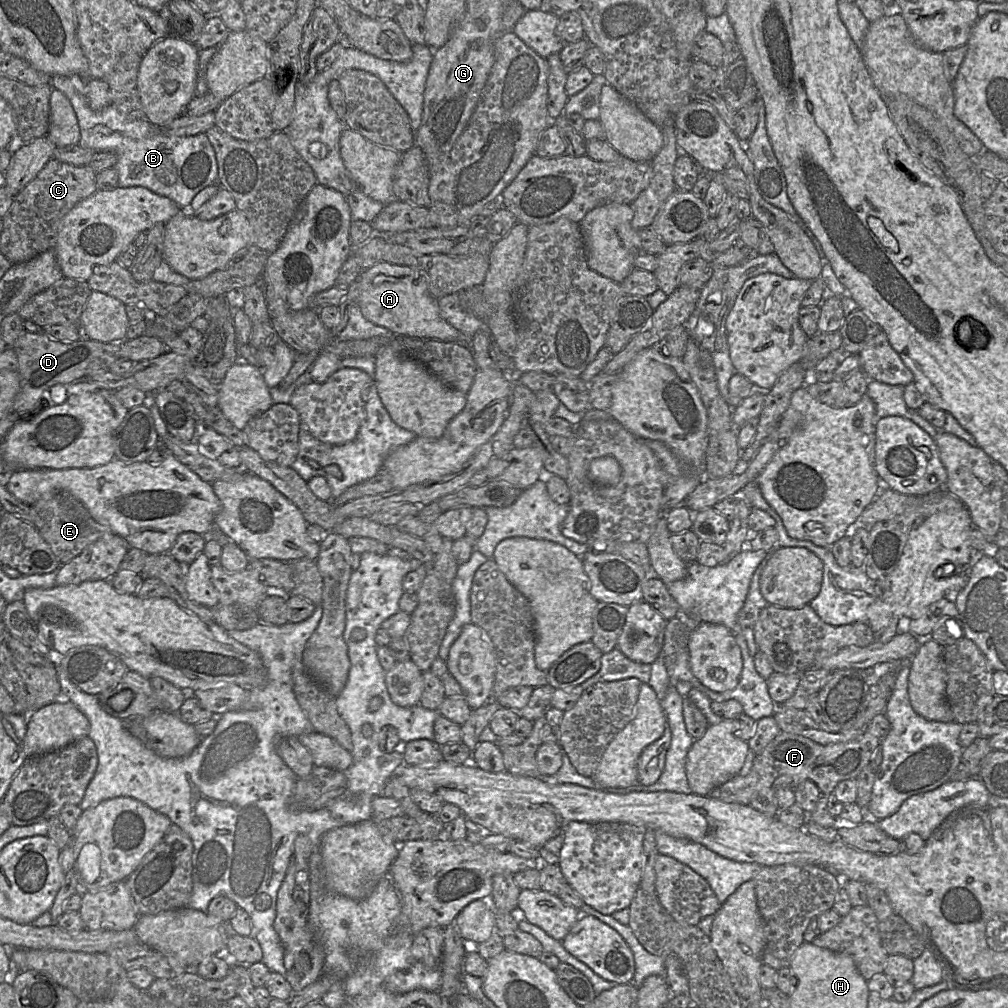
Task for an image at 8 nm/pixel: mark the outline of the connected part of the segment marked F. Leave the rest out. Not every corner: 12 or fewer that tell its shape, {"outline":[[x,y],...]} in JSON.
{"outline":[[863,730],[821,745],[780,732],[708,796],[769,817],[775,793],[813,781],[823,795],[855,779],[881,739]]}

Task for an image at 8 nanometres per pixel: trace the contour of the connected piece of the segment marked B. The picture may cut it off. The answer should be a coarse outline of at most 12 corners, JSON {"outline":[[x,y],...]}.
{"outline":[[51,76],[79,124],[78,145],[114,153],[119,187],[188,211],[218,183],[205,133],[171,136],[110,104],[87,79]]}

